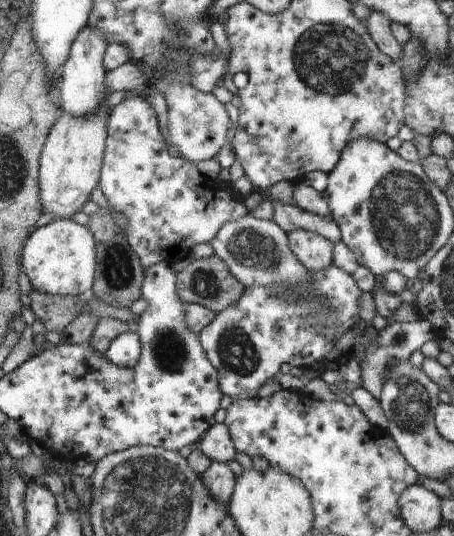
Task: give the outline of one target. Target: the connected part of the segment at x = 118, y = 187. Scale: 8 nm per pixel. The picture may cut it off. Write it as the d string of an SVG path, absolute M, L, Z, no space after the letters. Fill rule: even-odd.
M147 87L130 92L119 105L112 107L108 121L108 140L106 145L103 169L98 185L107 198L109 205L122 213L129 220L125 230L129 246L140 260L144 269L158 262L174 265L191 255L191 250L199 243L210 243L217 231L225 223L237 220L249 214L249 204L241 203L233 193L225 191L219 194L214 188L212 179L203 177L193 162L174 158L168 151L166 142L158 129L157 114L146 99Z

